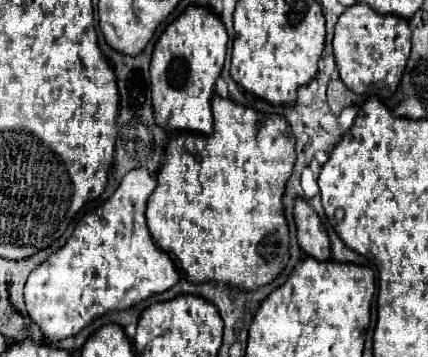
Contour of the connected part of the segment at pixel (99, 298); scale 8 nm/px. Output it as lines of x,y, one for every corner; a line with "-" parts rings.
147,169
127,173
117,191
77,223
67,243
31,271
25,285
25,307
47,339
59,341
77,335
105,311
129,309
179,281
173,261
151,241
145,225
147,197
155,185
157,181

